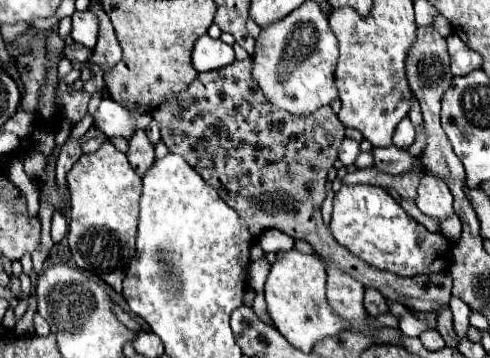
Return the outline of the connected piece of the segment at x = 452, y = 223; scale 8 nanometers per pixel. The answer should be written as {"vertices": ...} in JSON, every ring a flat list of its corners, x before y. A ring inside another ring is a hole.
{"vertices":[[454,214,450,218,440,221,440,230,447,238,458,240,462,232,462,224,459,217]]}

